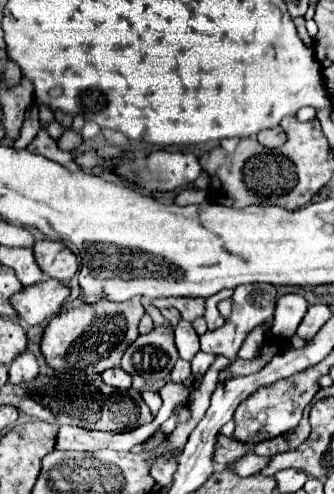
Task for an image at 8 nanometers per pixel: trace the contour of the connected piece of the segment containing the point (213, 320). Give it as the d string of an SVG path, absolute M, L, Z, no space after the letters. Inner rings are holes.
M219 291L217 295L211 295L211 297L207 299L207 305L205 305L205 321L207 321L207 325L209 325L211 331L223 325L223 315L219 313L219 307L217 307L217 305L219 305L223 299L229 299L231 295L233 295L233 291Z

